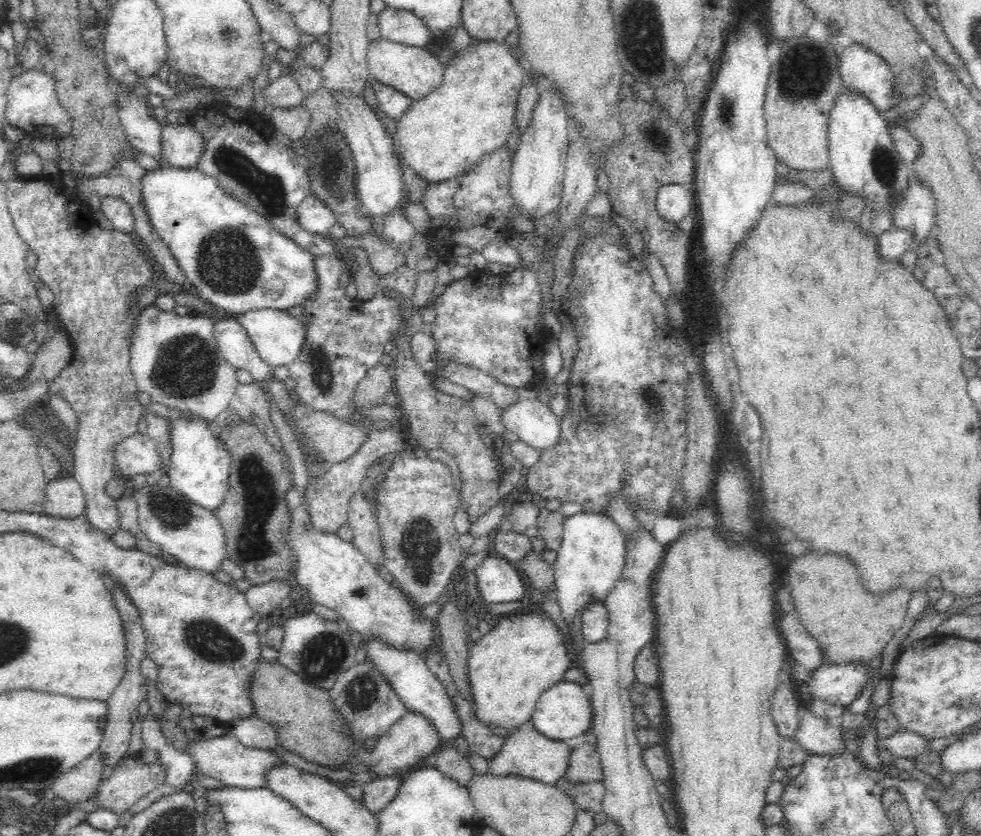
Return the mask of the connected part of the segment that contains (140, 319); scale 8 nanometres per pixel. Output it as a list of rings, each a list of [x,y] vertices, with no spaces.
[[[146,306],[136,316],[135,332],[130,348],[130,368],[138,390],[147,392],[151,401],[171,407],[179,412],[201,416],[208,421],[214,420],[229,408],[232,398],[236,397],[237,368],[234,368],[219,354],[213,336],[214,320],[206,316],[178,315],[174,311],[162,311]]]

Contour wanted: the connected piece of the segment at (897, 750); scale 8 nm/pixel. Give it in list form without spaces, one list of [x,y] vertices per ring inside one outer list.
[[[896,730],[889,738],[879,738],[878,749],[890,751],[895,758],[913,760],[920,754],[927,753],[928,740],[918,733]]]

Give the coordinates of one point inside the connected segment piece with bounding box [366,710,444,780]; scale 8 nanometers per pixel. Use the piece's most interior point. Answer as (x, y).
(411, 739)

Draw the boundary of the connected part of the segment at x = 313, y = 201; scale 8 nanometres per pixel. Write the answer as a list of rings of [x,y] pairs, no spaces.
[[[312,194],[307,196],[297,208],[297,222],[310,233],[328,236],[337,220],[333,212]]]

